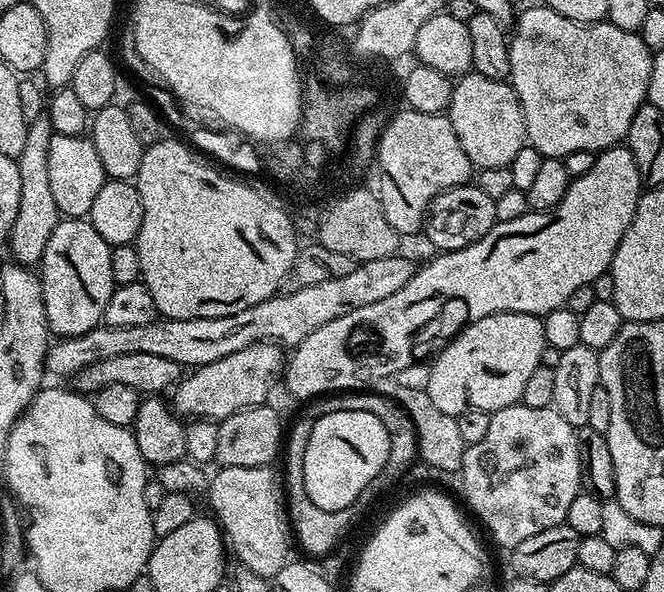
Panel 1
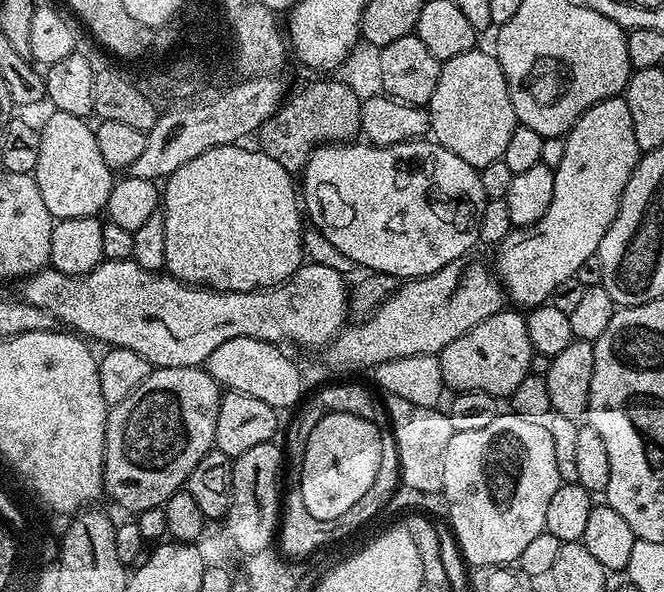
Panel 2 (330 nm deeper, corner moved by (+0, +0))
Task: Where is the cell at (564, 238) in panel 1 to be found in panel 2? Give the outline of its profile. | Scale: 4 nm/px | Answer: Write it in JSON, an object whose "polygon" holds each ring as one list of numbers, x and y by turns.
{"polygon":[[623,95,611,96,608,100,598,102,580,115,578,122,564,137,562,162,558,162,554,169,554,198,550,202,550,210,546,210,546,214,542,214,542,218,538,218,538,222,528,228,516,228,495,249,494,271,511,303,513,300,514,303,521,304,516,305,521,309,531,310,536,305,547,302,554,286,575,276,578,266,582,266,586,258,599,253,602,238,620,209,622,190,626,190,626,182,630,182,630,174,641,155,638,142,634,142,630,106,626,106]]}

